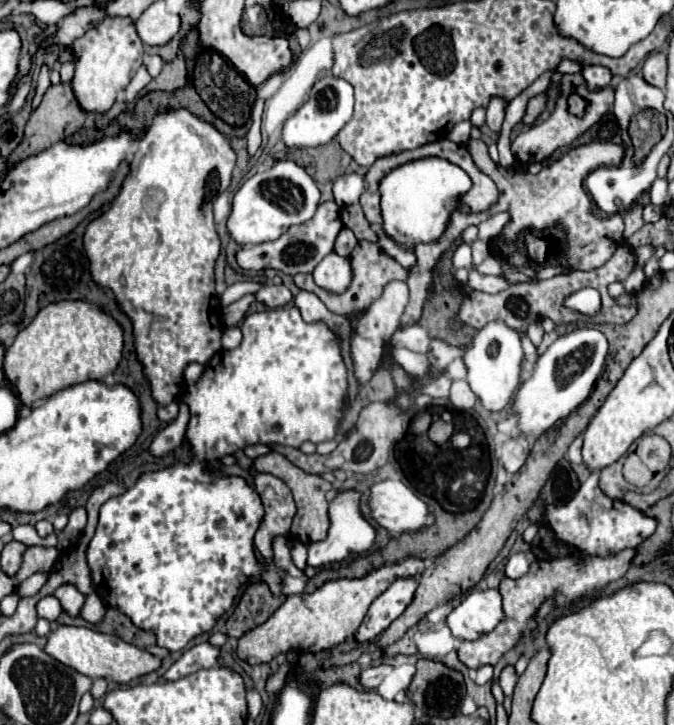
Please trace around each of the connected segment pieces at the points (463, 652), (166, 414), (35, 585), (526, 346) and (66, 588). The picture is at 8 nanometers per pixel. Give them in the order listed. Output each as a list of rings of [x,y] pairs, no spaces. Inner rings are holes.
[[[625,549],[613,557],[589,557],[583,559],[583,563],[575,563],[573,557],[553,559],[553,561],[533,561],[529,571],[519,579],[503,579],[499,585],[499,591],[503,595],[503,611],[505,619],[489,633],[483,635],[477,641],[463,641],[459,647],[459,661],[467,665],[469,669],[479,669],[483,665],[495,665],[505,651],[513,649],[515,643],[525,635],[525,629],[529,625],[529,617],[541,607],[543,601],[551,597],[567,597],[567,599],[579,599],[595,589],[603,589],[611,581],[621,579],[629,567],[633,565],[633,557],[637,555],[637,549]]]
[[[173,401],[173,403],[165,405],[165,407],[159,407],[159,411],[157,411],[157,417],[159,417],[161,421],[165,421],[165,423],[173,421],[173,419],[177,417],[177,403]]]
[[[37,573],[37,575],[31,575],[29,579],[25,579],[25,583],[21,583],[21,587],[17,589],[20,597],[33,596],[47,581],[47,575],[45,573]]]
[[[519,331],[519,337],[521,337],[521,341],[523,341],[523,351],[527,364],[529,365],[529,368],[534,370],[537,364],[537,349],[535,345],[529,341],[529,337],[527,337],[525,331]]]
[[[61,585],[57,589],[55,597],[61,601],[61,607],[69,617],[77,617],[81,607],[83,607],[83,603],[85,603],[85,597],[73,585]]]

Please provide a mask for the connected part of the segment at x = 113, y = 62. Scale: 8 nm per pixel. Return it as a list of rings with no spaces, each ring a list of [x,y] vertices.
[[[125,17],[105,19],[81,39],[75,39],[71,49],[75,57],[75,75],[71,81],[73,95],[81,111],[95,117],[113,107],[117,93],[129,85],[137,69],[143,65],[143,41],[135,31],[135,23]]]

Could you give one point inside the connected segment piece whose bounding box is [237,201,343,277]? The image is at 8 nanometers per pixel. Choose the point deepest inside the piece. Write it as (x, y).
(298, 251)

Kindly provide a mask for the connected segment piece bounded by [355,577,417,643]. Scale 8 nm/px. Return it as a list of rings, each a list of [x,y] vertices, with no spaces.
[[[415,577],[397,579],[383,595],[379,595],[371,603],[359,629],[355,631],[355,641],[367,643],[369,639],[375,639],[381,631],[385,631],[411,603],[415,587],[417,587]]]

